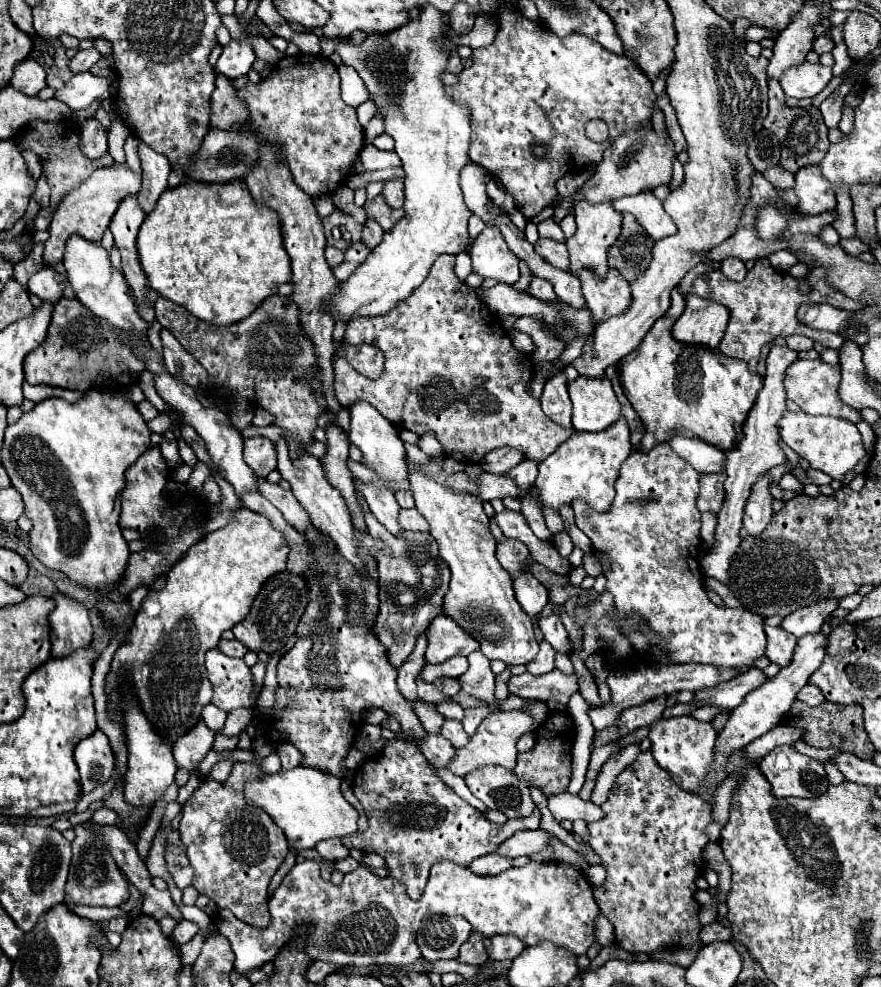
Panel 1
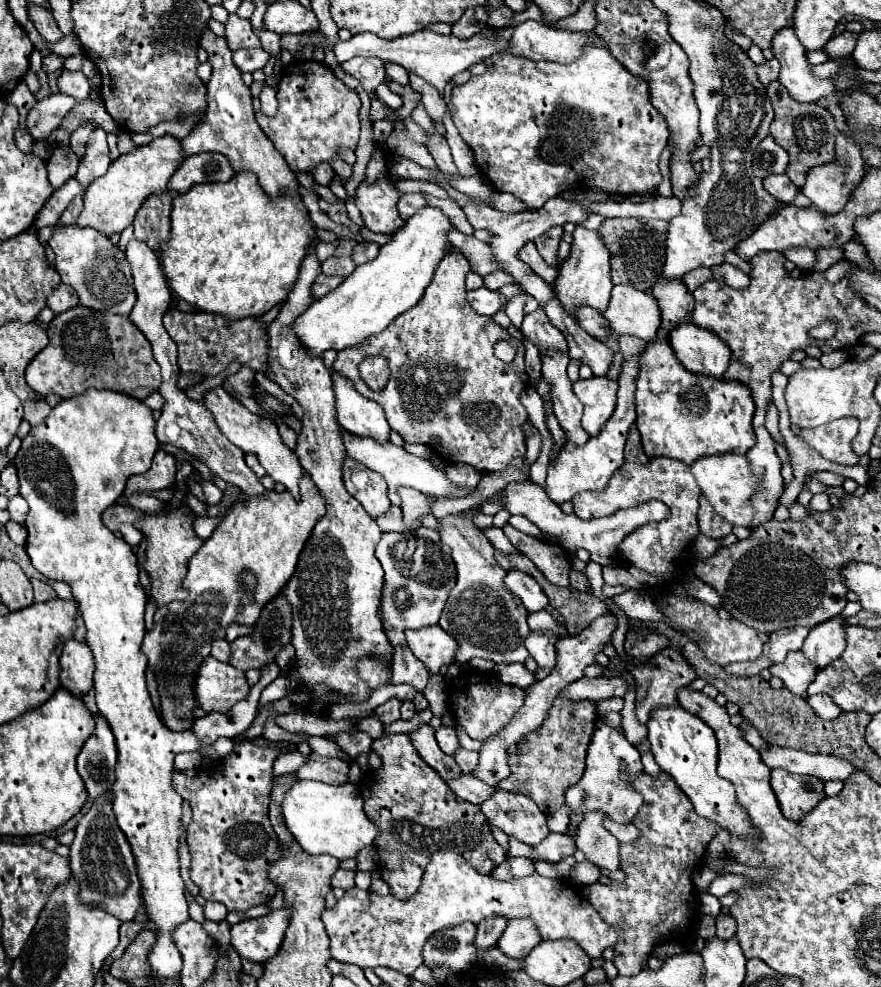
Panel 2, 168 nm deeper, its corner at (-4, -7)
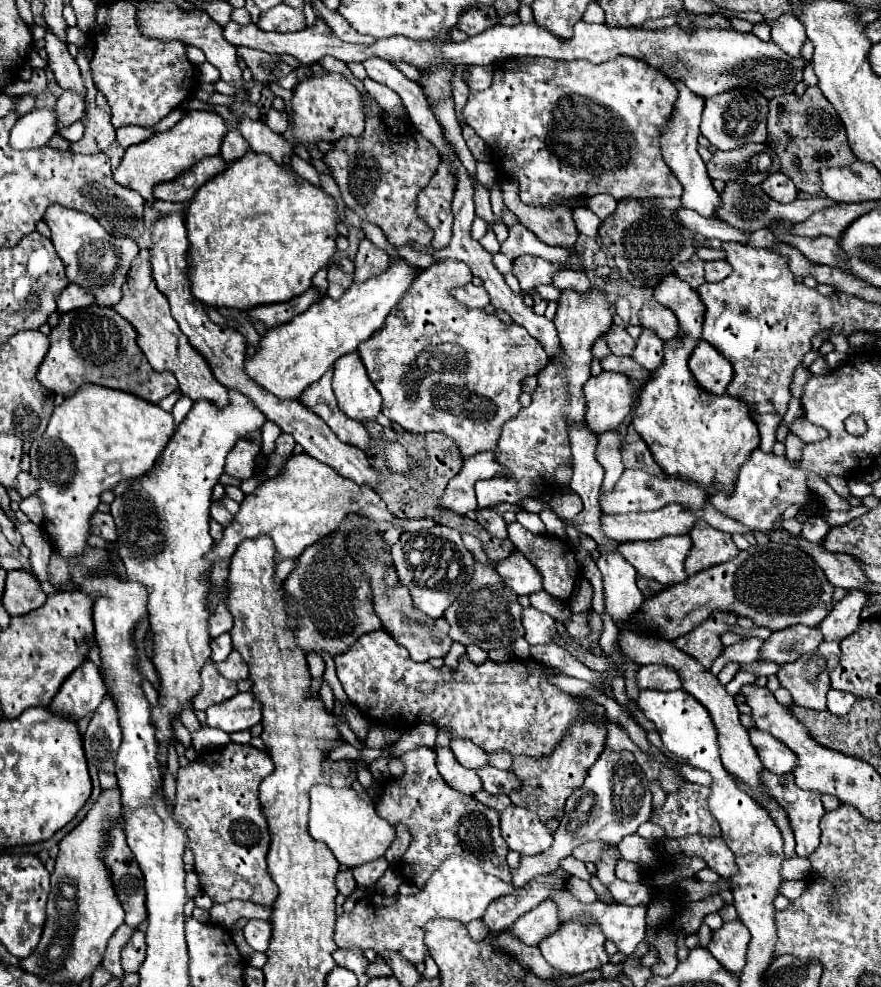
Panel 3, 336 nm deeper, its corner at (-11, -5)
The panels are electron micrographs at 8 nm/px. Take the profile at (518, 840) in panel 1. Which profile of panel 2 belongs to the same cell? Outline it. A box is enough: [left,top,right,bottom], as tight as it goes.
[533,833,575,863]

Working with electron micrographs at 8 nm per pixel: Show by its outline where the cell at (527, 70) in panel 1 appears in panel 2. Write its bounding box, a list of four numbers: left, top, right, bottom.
[451,47,669,209]

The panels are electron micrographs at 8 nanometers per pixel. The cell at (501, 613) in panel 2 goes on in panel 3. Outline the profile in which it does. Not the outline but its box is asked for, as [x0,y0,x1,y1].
[444,561,524,651]

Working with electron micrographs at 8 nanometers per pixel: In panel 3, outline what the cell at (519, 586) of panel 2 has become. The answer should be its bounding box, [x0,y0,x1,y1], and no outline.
[496,549,542,595]

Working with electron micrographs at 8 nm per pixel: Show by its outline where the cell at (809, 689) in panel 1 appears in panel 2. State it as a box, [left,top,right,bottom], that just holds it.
[807,695,841,719]

